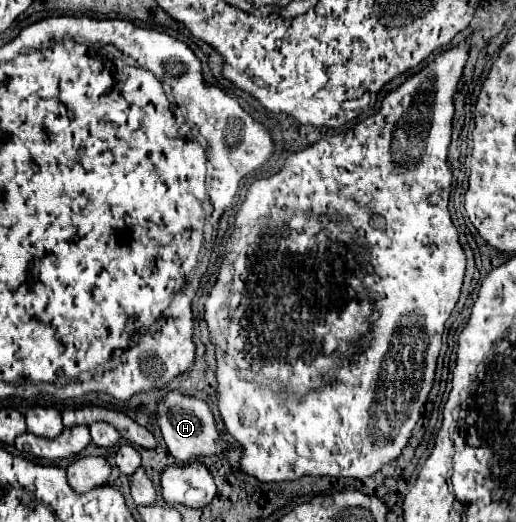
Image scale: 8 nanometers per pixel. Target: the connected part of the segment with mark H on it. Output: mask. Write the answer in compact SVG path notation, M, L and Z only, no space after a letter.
M168 391L166 397L156 403L156 415L160 415L158 427L162 431L170 455L180 463L188 463L190 459L200 459L204 455L214 455L214 453L224 455L230 451L230 447L218 437L212 411L208 403L202 399L188 397L180 391Z

